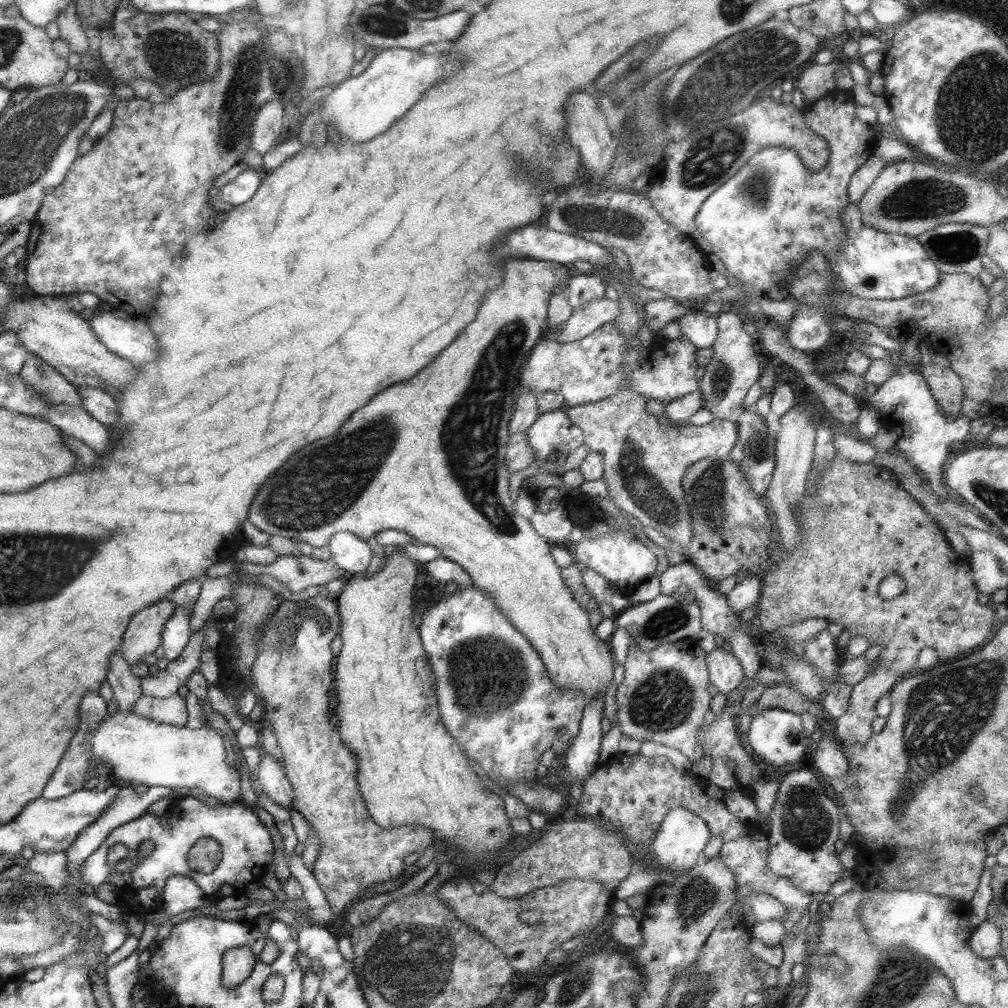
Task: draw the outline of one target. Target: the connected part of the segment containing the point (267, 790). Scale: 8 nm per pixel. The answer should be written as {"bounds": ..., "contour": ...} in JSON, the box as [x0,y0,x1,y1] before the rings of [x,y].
{"bounds":[254,754,293,811],"contour":[[[261,754],[259,757],[259,765],[254,776],[259,783],[260,792],[289,811],[292,808],[293,793],[283,774],[282,766],[268,754]]]}

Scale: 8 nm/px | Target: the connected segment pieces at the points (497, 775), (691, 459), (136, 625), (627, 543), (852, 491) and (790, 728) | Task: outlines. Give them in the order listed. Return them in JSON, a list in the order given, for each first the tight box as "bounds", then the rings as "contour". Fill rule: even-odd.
[{"bounds":[418,586,587,788],"contour":[[[473,586],[456,590],[451,596],[441,595],[437,605],[426,609],[421,617],[418,634],[434,678],[441,724],[464,755],[481,766],[493,784],[504,788],[513,781],[534,778],[540,756],[547,750],[563,756],[577,734],[587,699],[579,691],[553,685],[535,649],[499,613],[489,595]]]},{"bounds":[566,388,737,548],"contour":[[[622,388],[619,392],[597,402],[567,408],[566,415],[577,428],[581,429],[583,446],[591,452],[601,455],[602,480],[605,483],[609,500],[619,510],[631,514],[642,526],[649,526],[663,534],[667,540],[687,548],[692,538],[693,518],[689,514],[684,499],[681,477],[685,469],[698,460],[705,458],[726,458],[737,438],[736,419],[711,419],[709,423],[701,426],[691,424],[661,425],[657,417],[645,411],[646,400],[636,392]]]},{"bounds":[118,597,176,666],"contour":[[[163,597],[146,607],[131,615],[118,646],[120,655],[129,666],[141,663],[142,656],[153,653],[159,646],[165,622],[173,616],[176,606],[168,597]]]},{"bounds":[570,530,657,590],"contour":[[[622,530],[592,536],[592,538],[581,537],[578,542],[571,544],[570,553],[574,562],[581,562],[587,565],[586,569],[597,572],[614,590],[642,584],[655,575],[656,571],[657,559],[654,554],[636,537]]]},{"bounds":[757,450,995,746],"contour":[[[834,450],[834,455],[830,458],[830,461],[828,462],[828,467],[825,467],[824,469],[821,469],[817,474],[816,474],[816,479],[814,480],[814,483],[812,484],[812,487],[810,489],[807,489],[807,480],[806,480],[806,489],[804,490],[804,493],[801,495],[801,498],[798,500],[798,503],[796,504],[796,525],[798,528],[800,528],[800,543],[797,545],[797,548],[789,554],[789,556],[785,556],[785,558],[781,558],[781,560],[777,560],[777,562],[773,563],[773,568],[771,570],[768,570],[765,573],[765,576],[763,576],[763,579],[760,580],[760,598],[757,604],[757,620],[759,620],[759,628],[763,630],[763,632],[767,632],[770,634],[773,634],[774,632],[777,632],[778,630],[781,630],[781,628],[785,628],[785,626],[789,626],[789,624],[797,624],[797,622],[803,622],[803,620],[811,620],[813,618],[819,618],[819,619],[825,619],[827,620],[828,623],[835,623],[835,624],[841,624],[843,629],[845,630],[846,628],[849,629],[849,632],[847,635],[849,638],[853,639],[853,637],[863,637],[865,641],[868,642],[869,645],[871,644],[880,644],[881,651],[879,652],[879,655],[877,658],[875,658],[873,670],[865,676],[864,679],[861,679],[859,682],[856,682],[852,688],[851,688],[851,693],[849,693],[849,699],[847,702],[847,707],[846,710],[843,711],[837,718],[834,718],[832,722],[832,734],[837,738],[837,741],[839,741],[842,745],[847,746],[847,745],[852,745],[855,743],[863,744],[866,742],[866,740],[874,733],[871,728],[871,722],[873,722],[873,719],[876,717],[876,712],[874,711],[875,704],[877,703],[877,700],[883,696],[883,694],[888,694],[890,688],[902,677],[907,676],[908,674],[913,672],[913,664],[916,662],[916,657],[917,654],[919,654],[919,650],[923,650],[923,648],[931,648],[931,650],[935,650],[935,654],[937,654],[938,662],[939,664],[943,664],[943,662],[947,662],[947,660],[953,660],[957,654],[960,652],[969,652],[969,650],[975,650],[975,648],[982,647],[983,642],[985,642],[984,638],[987,638],[987,634],[991,632],[991,628],[993,628],[993,616],[995,615],[994,612],[994,606],[993,605],[985,605],[984,607],[980,606],[976,602],[976,597],[977,597],[977,590],[975,589],[975,586],[973,585],[973,580],[971,577],[971,573],[969,573],[969,560],[968,559],[962,559],[962,556],[957,556],[957,552],[953,552],[951,548],[949,548],[949,543],[946,542],[945,540],[945,535],[944,531],[937,526],[928,516],[927,512],[918,504],[918,502],[910,496],[910,494],[907,494],[902,487],[895,482],[895,478],[886,472],[880,465],[873,465],[872,463],[858,463],[858,462],[853,462],[850,460],[847,460],[846,458],[843,458],[841,455],[838,455],[835,453]],[[889,574],[895,574],[895,576],[899,576],[901,580],[904,581],[904,590],[903,593],[900,596],[895,596],[895,598],[892,599],[892,601],[885,601],[881,600],[879,598],[878,593],[877,593],[877,588],[879,586],[879,582],[885,578],[885,576],[889,576]],[[947,609],[953,609],[957,611],[957,614],[959,614],[959,617],[955,619],[955,621],[951,621],[951,623],[941,623],[939,621],[939,616],[941,616],[941,612]]]},{"bounds":[745,709,810,768],"contour":[[[765,709],[752,716],[745,740],[753,752],[753,758],[767,768],[778,768],[797,762],[808,751],[810,740],[802,733],[798,712],[784,709]]]}]

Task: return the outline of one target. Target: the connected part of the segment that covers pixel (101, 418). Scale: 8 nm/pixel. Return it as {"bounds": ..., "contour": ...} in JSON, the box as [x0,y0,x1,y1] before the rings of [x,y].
{"bounds":[76,386,118,426],"contour":[[[76,386],[79,391],[82,408],[93,420],[106,426],[114,426],[118,417],[118,408],[113,397],[99,388]]]}

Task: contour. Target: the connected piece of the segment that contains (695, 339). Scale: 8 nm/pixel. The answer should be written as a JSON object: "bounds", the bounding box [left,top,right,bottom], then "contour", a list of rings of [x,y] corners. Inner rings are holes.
{"bounds":[673,312,717,349],"contour":[[[686,312],[676,318],[677,323],[673,327],[683,335],[687,342],[694,348],[709,349],[717,336],[716,315],[706,315],[705,313]]]}

